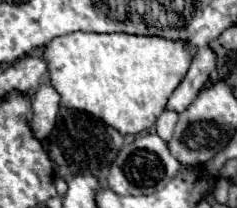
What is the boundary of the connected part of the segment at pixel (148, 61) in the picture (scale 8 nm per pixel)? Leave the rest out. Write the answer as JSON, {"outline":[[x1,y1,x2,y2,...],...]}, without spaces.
{"outline":[[69,33,55,37,43,53,49,63,49,81,61,95,61,105,77,111,87,111,107,125,115,127,121,135,137,135,155,125,157,117,163,113,163,107,169,95,187,75,187,69,193,61,193,53,185,41,171,41,155,35,127,35,127,33]]}

